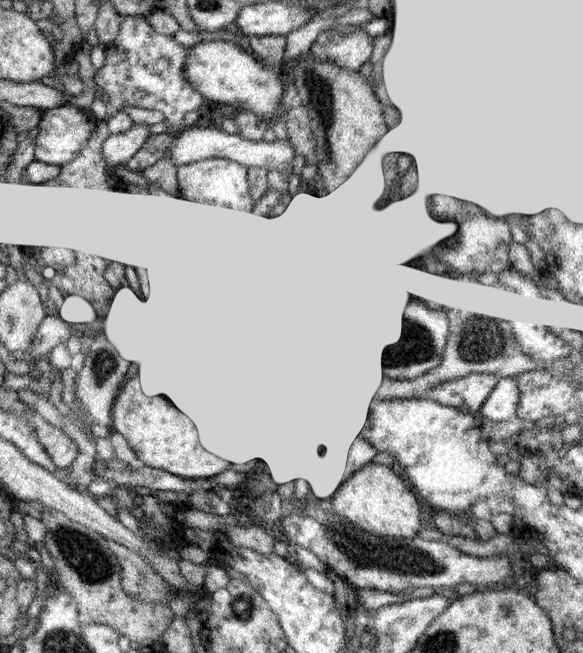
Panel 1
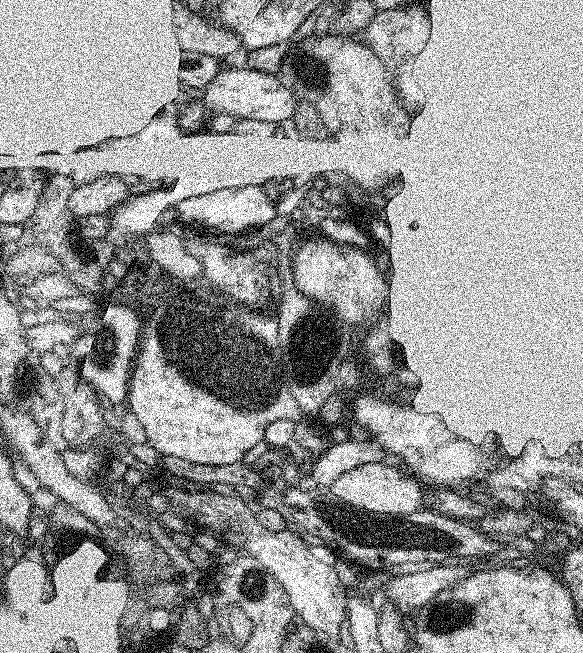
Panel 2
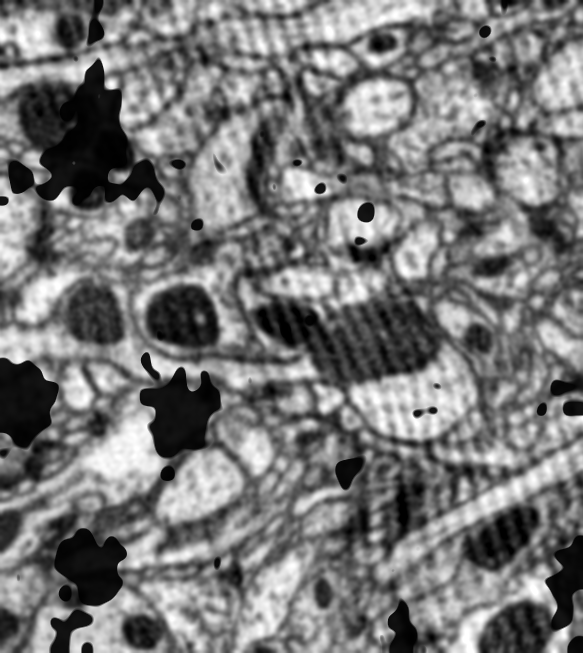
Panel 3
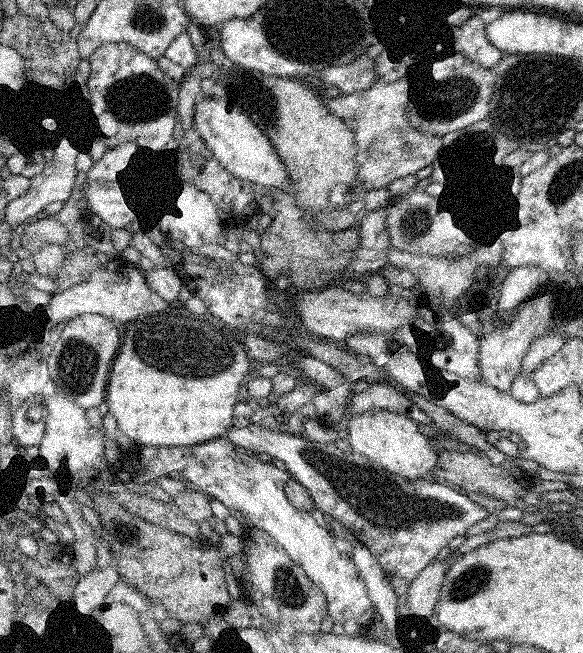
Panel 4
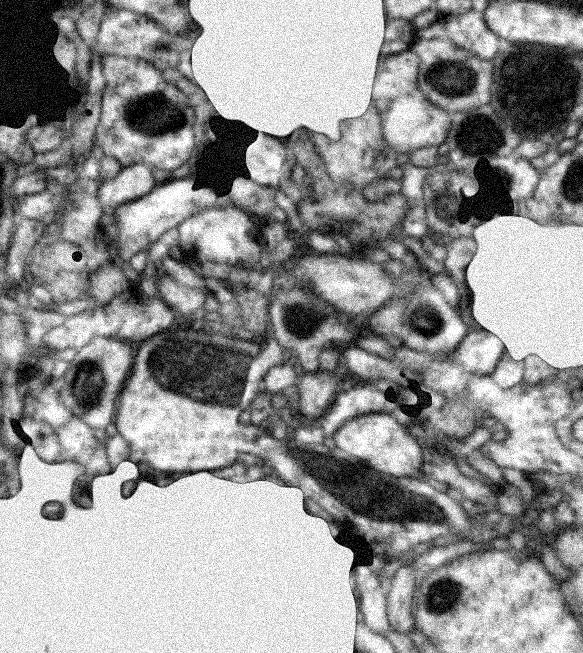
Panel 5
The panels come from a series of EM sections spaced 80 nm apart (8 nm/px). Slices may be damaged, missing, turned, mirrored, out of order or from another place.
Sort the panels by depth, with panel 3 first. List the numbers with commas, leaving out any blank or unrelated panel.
3, 1, 2, 5, 4

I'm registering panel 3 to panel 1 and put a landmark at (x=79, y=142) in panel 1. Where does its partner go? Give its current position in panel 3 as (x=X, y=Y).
(x=512, y=179)

